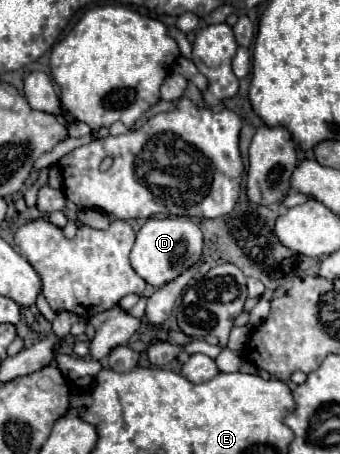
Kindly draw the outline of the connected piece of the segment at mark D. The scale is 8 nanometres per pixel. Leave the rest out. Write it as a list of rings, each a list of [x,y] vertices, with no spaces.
[[[187,216],[175,218],[149,218],[137,232],[135,246],[131,250],[133,270],[151,286],[163,286],[175,280],[181,272],[189,270],[201,260],[203,254],[203,234],[201,228]]]

